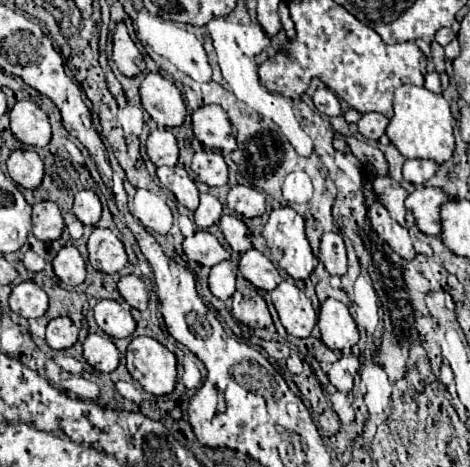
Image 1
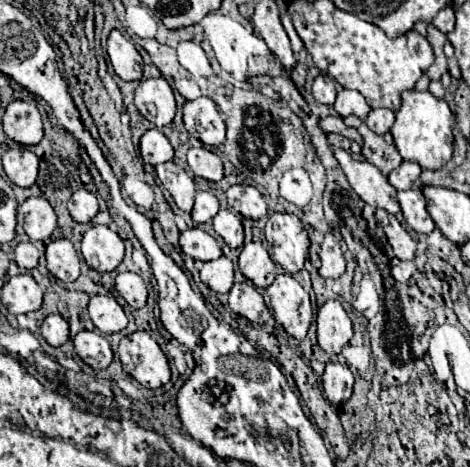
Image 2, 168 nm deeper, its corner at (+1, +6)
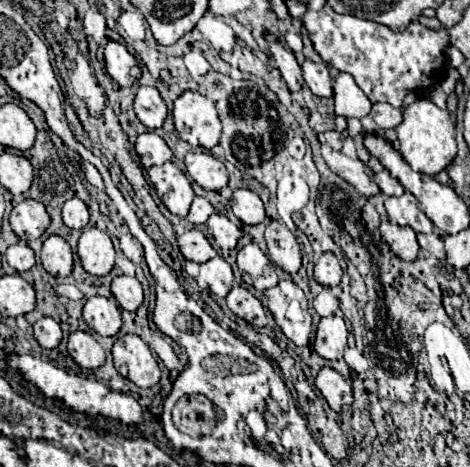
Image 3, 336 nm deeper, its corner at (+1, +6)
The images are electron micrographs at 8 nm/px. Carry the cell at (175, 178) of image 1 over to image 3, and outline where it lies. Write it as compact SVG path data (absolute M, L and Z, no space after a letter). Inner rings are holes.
M168 161L160 167L150 167L148 175L156 187L158 197L170 209L170 213L184 219L188 215L192 199L194 199L192 183L184 175L184 171L178 165L174 165L172 161Z

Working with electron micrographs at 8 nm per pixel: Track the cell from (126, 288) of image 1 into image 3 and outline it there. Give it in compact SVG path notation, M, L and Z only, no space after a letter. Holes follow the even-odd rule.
M126 275L114 277L112 293L120 303L120 307L126 311L136 311L144 301L144 291L136 277L126 277Z

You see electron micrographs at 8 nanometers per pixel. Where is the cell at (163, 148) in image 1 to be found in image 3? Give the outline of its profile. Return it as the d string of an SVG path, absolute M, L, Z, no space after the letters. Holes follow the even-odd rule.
M156 133L138 135L136 153L140 155L140 163L144 169L150 169L152 165L164 165L172 157L166 141Z

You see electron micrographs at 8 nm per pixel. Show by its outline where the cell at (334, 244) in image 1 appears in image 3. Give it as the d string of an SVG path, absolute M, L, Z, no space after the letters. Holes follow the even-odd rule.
M324 253L314 265L314 279L326 287L338 285L342 279L342 267L334 253Z

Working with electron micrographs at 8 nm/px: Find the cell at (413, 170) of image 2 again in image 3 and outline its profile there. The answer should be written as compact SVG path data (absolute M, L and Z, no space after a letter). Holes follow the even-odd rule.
M386 169L384 171L380 171L380 173L376 173L374 175L374 181L376 181L376 185L380 187L380 191L384 193L384 195L402 195L404 193L404 187L400 185L400 181L396 181L396 177L392 177Z

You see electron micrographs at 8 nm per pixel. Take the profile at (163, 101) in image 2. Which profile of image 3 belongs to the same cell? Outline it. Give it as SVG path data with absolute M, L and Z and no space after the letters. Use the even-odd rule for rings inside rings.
M148 85L138 87L136 99L134 99L134 111L148 129L160 129L168 117L168 107L160 91Z

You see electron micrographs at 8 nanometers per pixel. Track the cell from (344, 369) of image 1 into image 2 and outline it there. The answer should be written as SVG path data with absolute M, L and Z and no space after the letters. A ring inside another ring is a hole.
M342 363L326 365L322 373L322 387L330 403L342 405L344 401L348 401L352 395L352 385L354 385L354 375L348 365L342 365Z

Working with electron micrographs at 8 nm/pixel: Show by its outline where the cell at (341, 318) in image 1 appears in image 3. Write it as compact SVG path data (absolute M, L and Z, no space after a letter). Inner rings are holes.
M338 315L322 317L318 323L314 349L324 359L330 359L330 361L342 359L342 353L346 349L346 337L348 337L348 327L342 317Z

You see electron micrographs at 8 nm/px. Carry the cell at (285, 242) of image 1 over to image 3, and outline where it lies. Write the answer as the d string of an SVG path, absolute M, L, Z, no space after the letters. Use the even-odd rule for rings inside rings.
M272 221L266 227L266 245L268 245L268 255L274 265L284 269L286 273L294 275L300 265L302 265L302 255L300 255L300 245L294 237L294 233L280 221Z

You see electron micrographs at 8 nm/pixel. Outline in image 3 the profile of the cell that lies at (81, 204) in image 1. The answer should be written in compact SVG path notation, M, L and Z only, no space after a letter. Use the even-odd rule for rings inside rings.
M78 197L68 199L68 201L64 203L64 207L62 207L62 219L64 219L64 223L66 223L68 227L72 227L72 229L84 229L84 227L88 225L88 217L90 217L88 207L86 207L86 203L84 203L82 199L78 199Z

